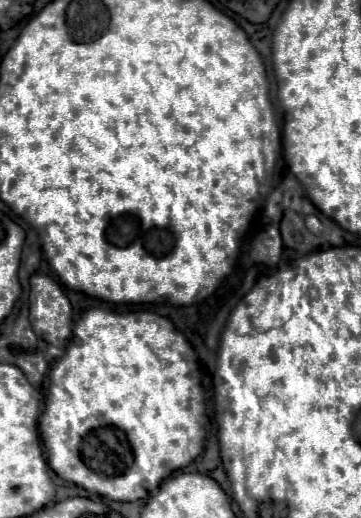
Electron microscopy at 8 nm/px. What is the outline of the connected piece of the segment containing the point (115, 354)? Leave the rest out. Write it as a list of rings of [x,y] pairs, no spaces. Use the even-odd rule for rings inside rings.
[[[103,308],[87,310],[74,326],[72,342],[50,370],[45,409],[40,416],[40,434],[48,465],[60,478],[86,488],[92,494],[118,502],[147,498],[163,480],[192,462],[204,449],[204,390],[196,353],[184,334],[168,318],[150,312],[117,313]],[[116,426],[126,432],[133,448],[133,465],[118,476],[102,476],[90,470],[80,457],[82,438],[96,428]]]

